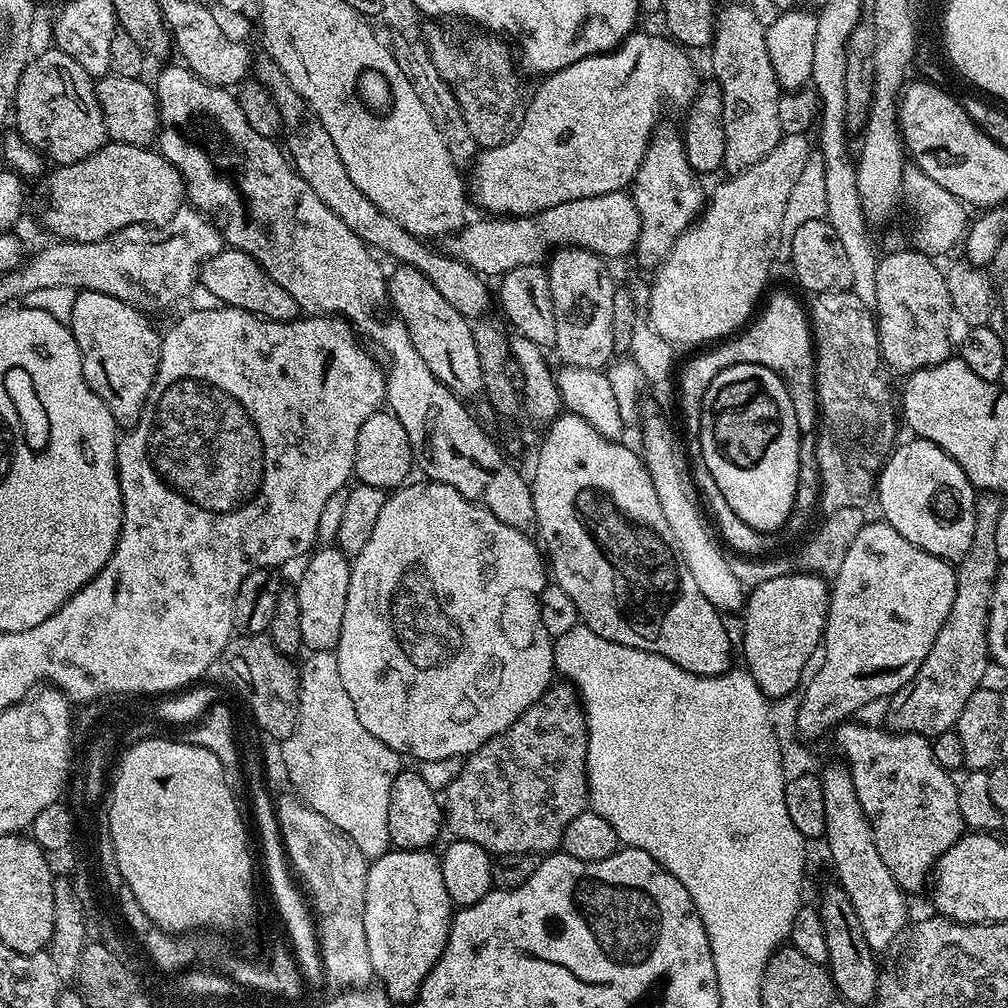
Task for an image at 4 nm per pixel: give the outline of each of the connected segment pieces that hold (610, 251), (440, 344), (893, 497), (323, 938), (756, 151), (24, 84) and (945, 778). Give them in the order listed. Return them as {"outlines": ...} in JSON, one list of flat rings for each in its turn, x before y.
{"outlines":[[[627,191,598,194,594,198,578,198,574,202,562,202,558,206,550,206,546,210,536,212,532,216,484,219,488,220,476,220,473,224,472,221,465,223,459,232,447,237,446,251,449,256,469,264,475,272,485,278,505,276,510,270,518,270,518,266,543,265,550,254,558,248,584,248,605,258,631,257,636,251,636,243,640,237,638,206]],[[396,266,393,269,387,277,388,297,392,300,392,309,406,326,414,350,418,350,418,354,422,354,422,362,430,366,430,374,437,376,450,391,461,398,480,396,484,391,482,366,478,366,478,350,474,347,474,334,469,317,458,314,458,310,454,310,454,306,450,306,450,302,446,302,442,294,438,294,437,287,434,286,434,282,430,282,430,278,426,278,426,274,403,266]],[[909,439,909,444,901,443,893,451,880,470,878,477,878,500,880,496,880,512,884,523,894,526,906,542,914,542,922,550,934,554,949,562,958,562,970,550,970,538,974,538,974,506,978,495,966,478,962,466,947,456,941,448,928,440]],[[289,794,282,797,280,801,277,799,274,805,284,852,314,913,325,979,330,984,331,982,336,984,337,989,340,990,367,987,375,975,365,930,366,874,370,863,369,857,364,856,359,846,346,833,338,830,338,826,330,822,330,818,322,818,322,814,309,808,295,795]],[[728,4,716,13,716,32,710,45,711,75,722,90,726,130,724,168,732,174,754,166,754,162,762,162,778,146,782,135,779,126,782,89,767,54,765,27,765,21,756,17,755,10,744,4]],[[49,46,45,52,37,51,22,70,14,99,14,120,15,116,16,124,20,127,17,128,19,135,23,136,33,149,45,157,48,155,56,166,82,162,82,158,90,158,90,154,109,143,106,122,96,97,94,78,89,72,82,70,82,66,78,66,78,62,70,58,70,54,55,46]],[[844,722,835,729,836,744,840,747,843,763,850,770,850,774,854,778,854,790,858,790,858,802,862,802,862,810,866,810,868,820,872,823,874,830,874,846,878,846,878,854,882,857,882,862,886,862,886,870,890,870,890,874,894,874,894,882,898,882,898,886,906,894,912,892,920,892,929,883,930,877,933,875,937,862,940,861,940,853,950,850,950,846,954,846,954,842,958,842,962,833,965,831,966,825,962,814,958,810,958,790,956,789,956,780,953,773,947,772,942,766,938,766,938,762,934,762,934,750,932,749,932,741,929,737,919,736,918,734,910,734,909,732,893,732,887,727,871,728,868,724,852,724,856,722]]]}

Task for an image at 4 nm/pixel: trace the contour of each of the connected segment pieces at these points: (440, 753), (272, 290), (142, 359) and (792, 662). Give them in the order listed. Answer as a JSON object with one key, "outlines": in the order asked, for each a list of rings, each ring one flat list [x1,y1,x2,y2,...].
{"outlines":[[[412,482,397,488,385,499,382,511,378,514,378,522,374,522,374,530,370,533,370,542,362,546,358,555,351,557,352,577,350,590,346,594,346,614,342,618,340,641,334,649,338,670,342,673,342,686,346,686,346,694,350,694,350,702,354,702,354,710,362,726,366,726,366,730,370,730,378,742,386,742,390,750,405,757,412,755,416,762,463,757,478,750,480,744,485,744,490,738,502,734,502,730,514,726,520,713,534,706,534,702,542,698,544,689,551,688,554,683,552,640,546,638,539,609,539,593,546,583,545,557,538,548,536,553,527,531,496,520,488,508,458,494,454,486,423,483]],[[231,246,225,247,200,265,198,284,216,299,213,301,230,308,246,310,255,316,265,316,268,320,294,320,302,312,298,302,290,298,290,293,278,286,270,274,266,274,266,270,250,253]],[[77,291,72,315,72,336,78,342,82,358,82,374,106,402,114,422,127,430,138,422,146,406,146,398,154,386,154,378,160,361,161,333,148,325,146,317,137,305,119,300,101,292]],[[786,572,766,582,755,585,747,593,742,609,744,616,744,660,748,673,764,692,765,696,788,696,801,687,805,679,804,667,812,656,812,651,821,647,824,638,824,623,828,617,828,593,830,584,823,576,815,572]]]}

